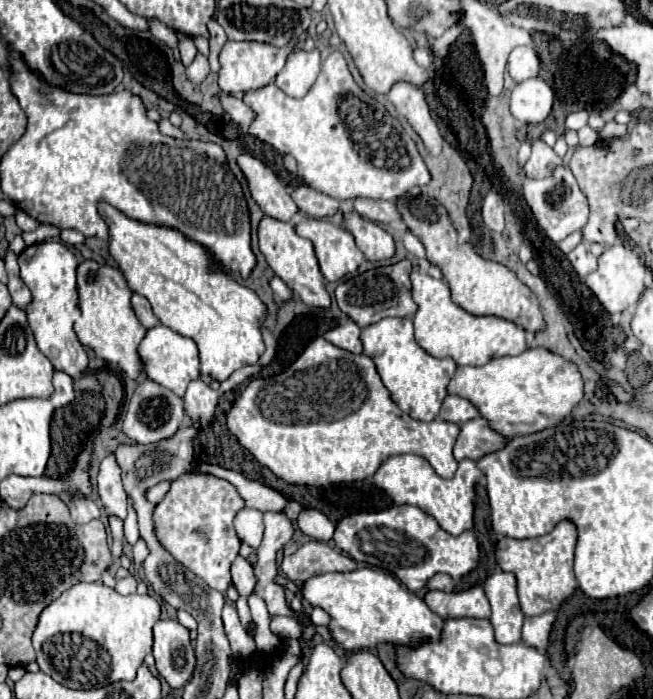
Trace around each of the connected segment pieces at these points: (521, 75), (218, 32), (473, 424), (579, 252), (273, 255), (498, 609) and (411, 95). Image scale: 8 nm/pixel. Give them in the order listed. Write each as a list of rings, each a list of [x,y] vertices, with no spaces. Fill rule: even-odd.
[[[515,47],[507,61],[509,75],[515,83],[521,83],[539,73],[539,57],[533,47]]]
[[[211,19],[211,21],[207,23],[207,27],[209,27],[209,33],[211,33],[211,37],[209,37],[209,45],[211,45],[209,63],[211,63],[211,71],[217,73],[217,71],[221,69],[221,65],[219,65],[219,53],[221,53],[223,45],[227,43],[227,35],[225,35],[223,27],[221,27],[215,19]]]
[[[477,417],[477,419],[471,419],[469,423],[461,425],[461,433],[455,443],[453,455],[457,461],[461,461],[465,457],[477,461],[483,455],[489,455],[489,453],[503,449],[507,443],[509,443],[509,437],[491,429],[487,419]]]
[[[585,243],[577,245],[577,247],[567,255],[567,259],[571,261],[571,265],[575,267],[575,271],[577,271],[577,275],[579,275],[581,279],[583,279],[585,275],[589,275],[591,271],[597,269],[597,257],[593,257],[593,255],[589,253],[589,247],[587,247]]]
[[[263,217],[261,225],[259,225],[259,249],[265,255],[269,267],[275,271],[275,275],[279,275],[293,289],[293,293],[301,297],[301,301],[305,305],[315,307],[315,309],[331,307],[331,295],[325,289],[327,281],[319,269],[313,243],[309,239],[299,237],[291,223],[281,223],[277,219]]]
[[[495,571],[483,585],[485,595],[491,603],[493,615],[491,623],[495,627],[495,639],[503,645],[521,641],[523,627],[523,611],[517,599],[517,581],[513,573]]]
[[[395,83],[389,91],[387,99],[395,105],[397,113],[403,115],[409,125],[417,131],[417,135],[423,139],[427,151],[431,155],[441,153],[443,137],[439,133],[437,123],[431,119],[429,105],[425,101],[425,95],[419,87],[413,87],[411,83]]]

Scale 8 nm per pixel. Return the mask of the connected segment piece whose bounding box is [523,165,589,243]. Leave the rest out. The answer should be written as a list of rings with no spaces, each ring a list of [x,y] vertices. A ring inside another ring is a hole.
[[[561,165],[561,167],[555,167],[553,173],[545,179],[529,179],[529,177],[523,177],[523,195],[525,195],[525,201],[527,205],[531,207],[539,227],[547,233],[547,237],[553,241],[553,243],[559,243],[563,241],[567,235],[571,235],[573,231],[581,229],[585,223],[587,223],[587,215],[589,215],[589,205],[587,205],[587,197],[583,195],[583,191],[579,189],[571,169],[567,165]],[[557,187],[565,187],[567,193],[563,195],[563,201],[561,203],[555,203],[555,205],[549,205],[547,199],[545,199],[545,193],[551,191],[551,189],[557,189]]]

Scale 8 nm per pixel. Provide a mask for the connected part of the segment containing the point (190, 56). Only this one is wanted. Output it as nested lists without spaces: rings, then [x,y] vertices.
[[[183,39],[183,41],[179,41],[179,51],[181,51],[181,61],[183,61],[183,65],[185,65],[185,67],[191,65],[191,61],[193,61],[195,55],[197,55],[197,47],[195,47],[193,43],[187,43],[187,39]]]

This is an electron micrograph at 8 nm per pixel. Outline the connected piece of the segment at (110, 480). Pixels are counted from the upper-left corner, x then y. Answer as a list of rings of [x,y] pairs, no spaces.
[[[109,455],[101,461],[101,471],[97,475],[97,483],[99,483],[99,497],[101,497],[105,513],[109,517],[113,515],[113,517],[119,517],[121,521],[125,521],[127,495],[125,495],[123,483],[121,483],[121,469],[117,467],[117,461],[113,455]]]

